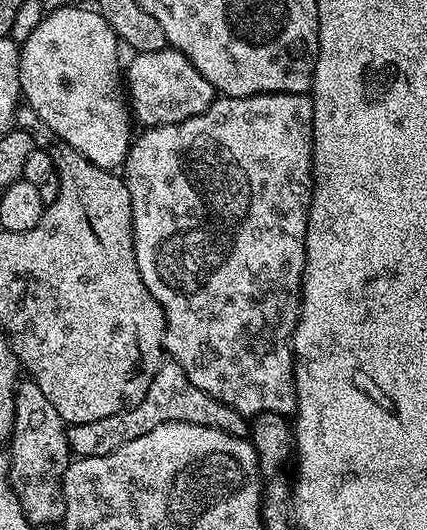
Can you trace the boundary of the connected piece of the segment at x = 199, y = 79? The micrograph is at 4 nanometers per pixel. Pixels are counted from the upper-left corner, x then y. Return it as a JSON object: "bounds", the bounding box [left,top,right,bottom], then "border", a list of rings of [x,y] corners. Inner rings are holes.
{"bounds":[127,47,215,127],"border":[[[166,47],[159,51],[147,51],[138,53],[132,62],[127,65],[127,101],[131,106],[134,118],[142,121],[142,126],[152,127],[154,125],[177,125],[183,119],[189,119],[207,111],[215,100],[215,90],[203,75],[184,57],[178,49]]]}

